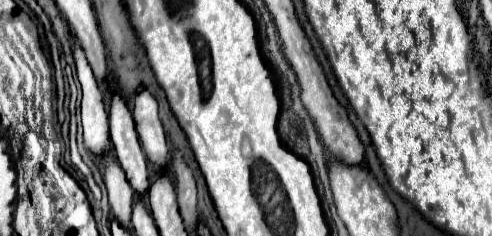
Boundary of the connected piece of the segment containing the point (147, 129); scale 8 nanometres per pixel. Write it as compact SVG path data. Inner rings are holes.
M140 86L136 92L132 114L134 114L136 132L140 136L140 144L146 156L154 166L164 168L168 160L168 140L158 116L158 102L144 86Z

